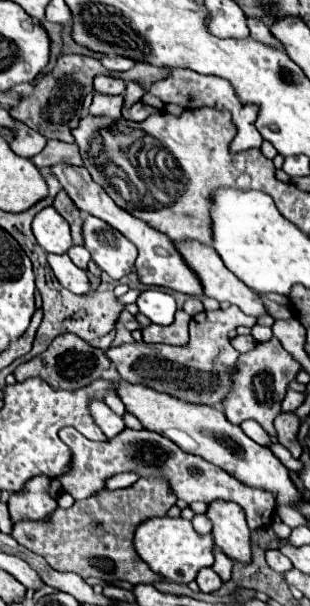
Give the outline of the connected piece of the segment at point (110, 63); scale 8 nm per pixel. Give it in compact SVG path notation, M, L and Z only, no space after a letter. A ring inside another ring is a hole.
M109 55L109 57L103 57L103 59L101 59L101 65L105 65L107 71L129 71L135 63L129 61L127 57L115 57L115 55Z

